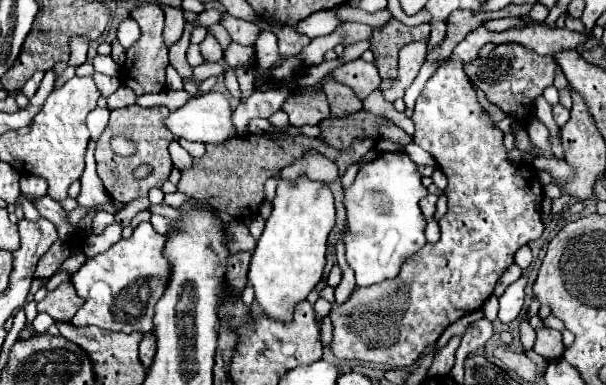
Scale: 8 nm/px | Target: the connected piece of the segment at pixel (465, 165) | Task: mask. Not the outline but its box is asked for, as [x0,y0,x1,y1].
[328,24,588,368]

